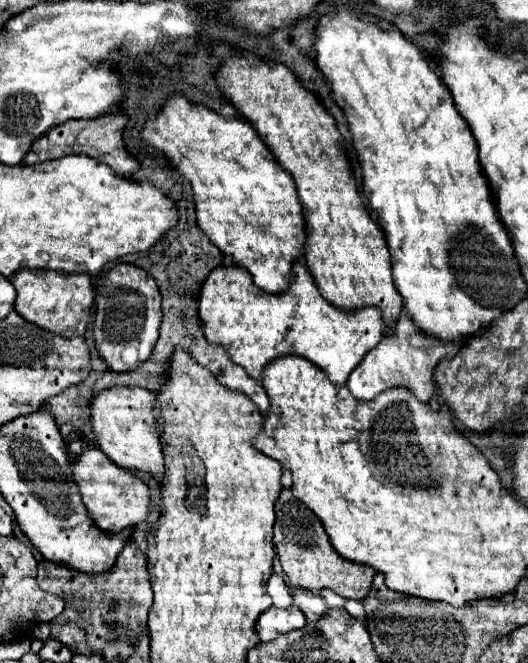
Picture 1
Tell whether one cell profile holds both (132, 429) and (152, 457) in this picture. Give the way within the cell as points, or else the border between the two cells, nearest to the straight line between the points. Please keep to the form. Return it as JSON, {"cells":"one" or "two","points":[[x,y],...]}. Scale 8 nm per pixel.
{"cells":"one","points":[[144,455]]}

